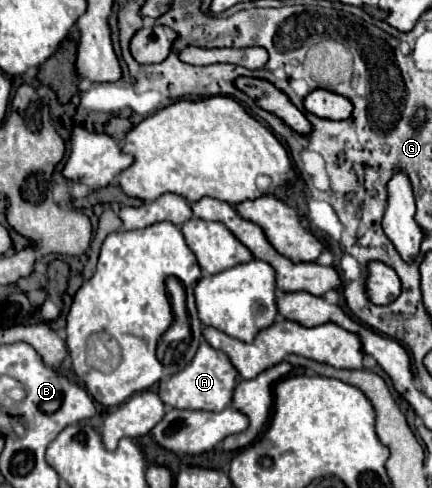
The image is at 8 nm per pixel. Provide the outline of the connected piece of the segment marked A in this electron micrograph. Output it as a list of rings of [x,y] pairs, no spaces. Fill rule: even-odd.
[[[203,340],[195,358],[191,360],[191,364],[185,370],[173,374],[171,378],[161,380],[157,394],[161,396],[161,402],[171,408],[221,412],[231,404],[231,396],[233,396],[233,388],[237,386],[237,380],[239,380],[239,374],[233,368],[233,364],[229,362],[229,358],[225,356],[225,352],[211,348]]]

